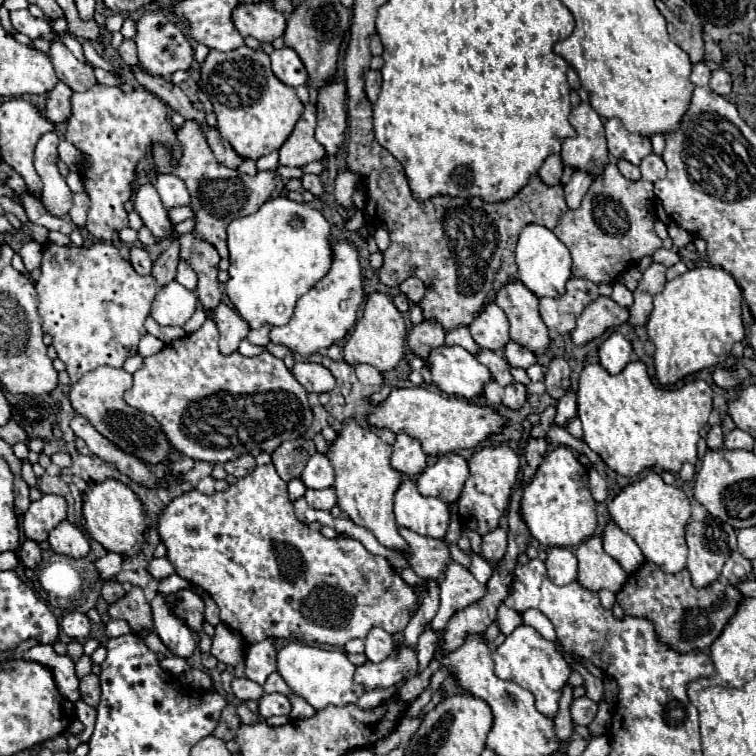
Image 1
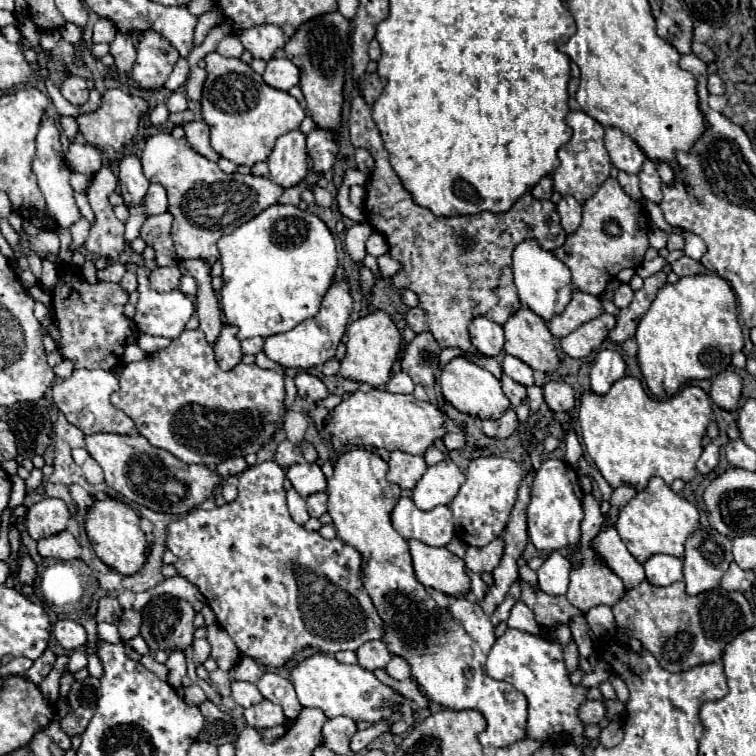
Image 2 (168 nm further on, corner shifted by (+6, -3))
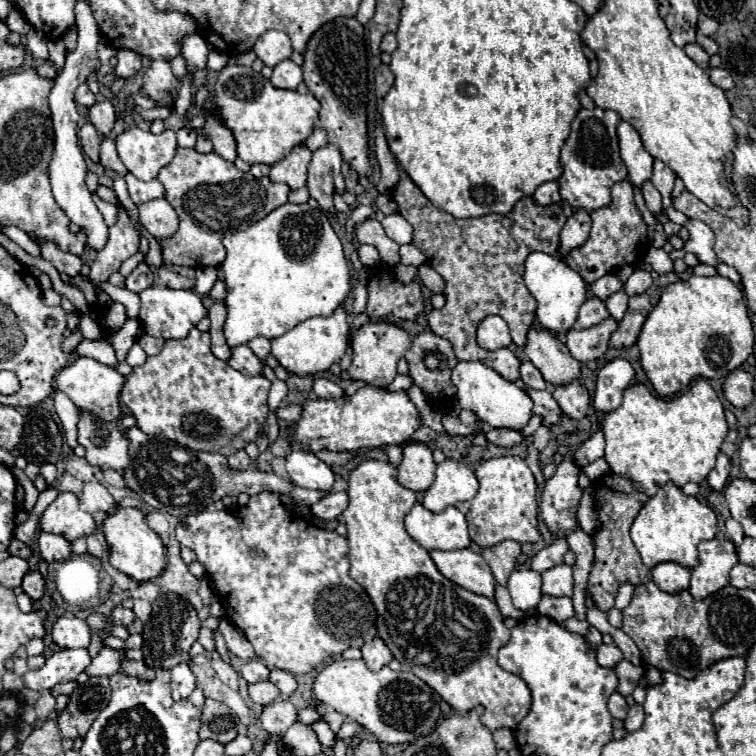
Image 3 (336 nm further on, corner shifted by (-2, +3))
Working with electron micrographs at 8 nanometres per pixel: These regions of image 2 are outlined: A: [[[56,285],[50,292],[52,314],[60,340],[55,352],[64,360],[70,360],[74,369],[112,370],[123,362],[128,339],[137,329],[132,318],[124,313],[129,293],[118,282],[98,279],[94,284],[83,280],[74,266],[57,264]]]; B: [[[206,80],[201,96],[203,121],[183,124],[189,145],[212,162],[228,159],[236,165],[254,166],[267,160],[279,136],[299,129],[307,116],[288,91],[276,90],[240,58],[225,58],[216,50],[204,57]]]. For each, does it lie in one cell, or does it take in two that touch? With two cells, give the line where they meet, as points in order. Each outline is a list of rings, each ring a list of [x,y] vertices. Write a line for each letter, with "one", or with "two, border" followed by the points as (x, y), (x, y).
A: one
B: two, border (203, 121), (208, 126), (211, 147), (221, 157)

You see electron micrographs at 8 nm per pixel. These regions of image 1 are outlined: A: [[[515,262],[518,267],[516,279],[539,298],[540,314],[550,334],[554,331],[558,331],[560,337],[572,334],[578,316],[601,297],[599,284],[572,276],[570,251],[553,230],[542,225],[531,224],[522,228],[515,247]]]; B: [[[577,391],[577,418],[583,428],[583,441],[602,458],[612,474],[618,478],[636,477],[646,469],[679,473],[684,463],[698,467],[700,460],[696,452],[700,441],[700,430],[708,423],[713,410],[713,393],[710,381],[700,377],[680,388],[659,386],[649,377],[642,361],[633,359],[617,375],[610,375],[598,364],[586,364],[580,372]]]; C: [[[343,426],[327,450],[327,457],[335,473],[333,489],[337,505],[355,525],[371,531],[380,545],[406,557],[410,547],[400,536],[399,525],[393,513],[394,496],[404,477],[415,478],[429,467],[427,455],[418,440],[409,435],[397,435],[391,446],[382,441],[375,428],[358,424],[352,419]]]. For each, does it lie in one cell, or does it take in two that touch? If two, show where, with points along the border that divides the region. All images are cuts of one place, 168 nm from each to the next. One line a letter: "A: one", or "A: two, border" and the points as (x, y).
A: two, border (573, 276), (565, 284), (565, 290), (559, 296), (539, 298)
B: one
C: two, border (391, 446), (389, 463), (404, 476)

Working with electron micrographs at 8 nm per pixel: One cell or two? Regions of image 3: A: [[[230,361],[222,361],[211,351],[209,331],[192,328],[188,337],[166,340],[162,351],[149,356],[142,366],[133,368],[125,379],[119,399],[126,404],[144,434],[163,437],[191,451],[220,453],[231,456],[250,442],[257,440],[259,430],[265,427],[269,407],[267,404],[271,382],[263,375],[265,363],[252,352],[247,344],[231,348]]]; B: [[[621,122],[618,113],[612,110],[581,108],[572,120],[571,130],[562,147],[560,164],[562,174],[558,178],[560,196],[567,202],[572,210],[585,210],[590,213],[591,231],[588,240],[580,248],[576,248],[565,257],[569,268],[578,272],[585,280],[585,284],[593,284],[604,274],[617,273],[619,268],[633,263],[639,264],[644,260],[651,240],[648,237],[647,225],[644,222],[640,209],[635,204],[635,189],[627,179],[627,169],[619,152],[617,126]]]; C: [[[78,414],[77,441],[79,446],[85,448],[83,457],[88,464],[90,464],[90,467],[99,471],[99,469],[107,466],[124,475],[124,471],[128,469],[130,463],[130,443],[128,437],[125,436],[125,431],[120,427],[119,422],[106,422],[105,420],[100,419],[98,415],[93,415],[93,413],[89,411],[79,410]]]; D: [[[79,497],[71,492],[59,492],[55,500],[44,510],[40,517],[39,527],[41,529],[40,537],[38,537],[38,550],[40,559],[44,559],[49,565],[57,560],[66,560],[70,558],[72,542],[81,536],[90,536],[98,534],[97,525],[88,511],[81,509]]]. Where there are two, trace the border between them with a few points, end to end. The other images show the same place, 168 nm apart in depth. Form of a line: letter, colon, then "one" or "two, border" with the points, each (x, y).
A: two, border (226, 362), (246, 375), (262, 375)
B: two, border (626, 179), (618, 181), (611, 188), (610, 200), (604, 207), (594, 209), (590, 213)
C: one
D: two, border (41, 531), (56, 533), (65, 537), (71, 543)

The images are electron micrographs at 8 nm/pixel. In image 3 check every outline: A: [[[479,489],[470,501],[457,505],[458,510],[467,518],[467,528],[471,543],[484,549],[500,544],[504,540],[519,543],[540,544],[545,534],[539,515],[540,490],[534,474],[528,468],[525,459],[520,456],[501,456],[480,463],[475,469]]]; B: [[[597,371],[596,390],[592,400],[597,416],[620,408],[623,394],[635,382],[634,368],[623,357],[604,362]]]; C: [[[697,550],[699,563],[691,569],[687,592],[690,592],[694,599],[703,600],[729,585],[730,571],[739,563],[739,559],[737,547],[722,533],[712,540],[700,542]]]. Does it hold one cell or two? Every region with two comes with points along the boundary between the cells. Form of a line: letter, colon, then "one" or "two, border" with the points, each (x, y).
A: one
B: one
C: one

